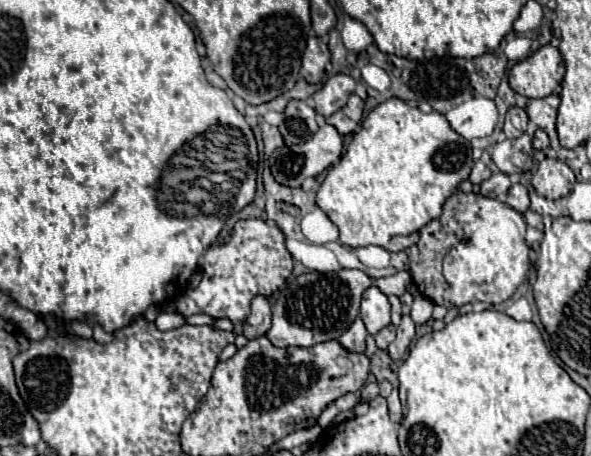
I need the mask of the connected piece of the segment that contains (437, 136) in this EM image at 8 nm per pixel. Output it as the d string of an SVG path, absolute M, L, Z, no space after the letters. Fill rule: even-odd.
M392 97L362 121L340 163L320 184L316 205L338 227L342 245L386 247L392 237L412 235L436 219L444 201L458 191L458 183L468 179L470 169L470 143L450 127L442 113L422 113Z

